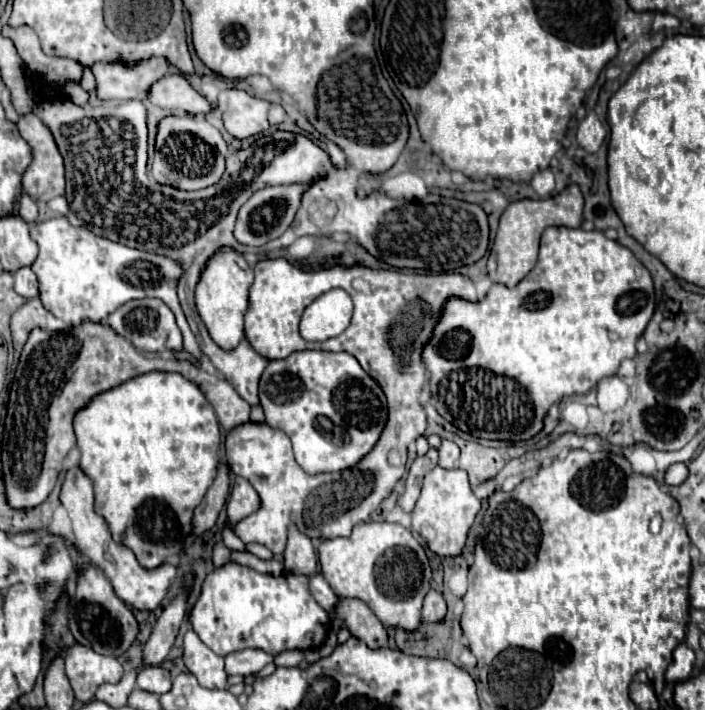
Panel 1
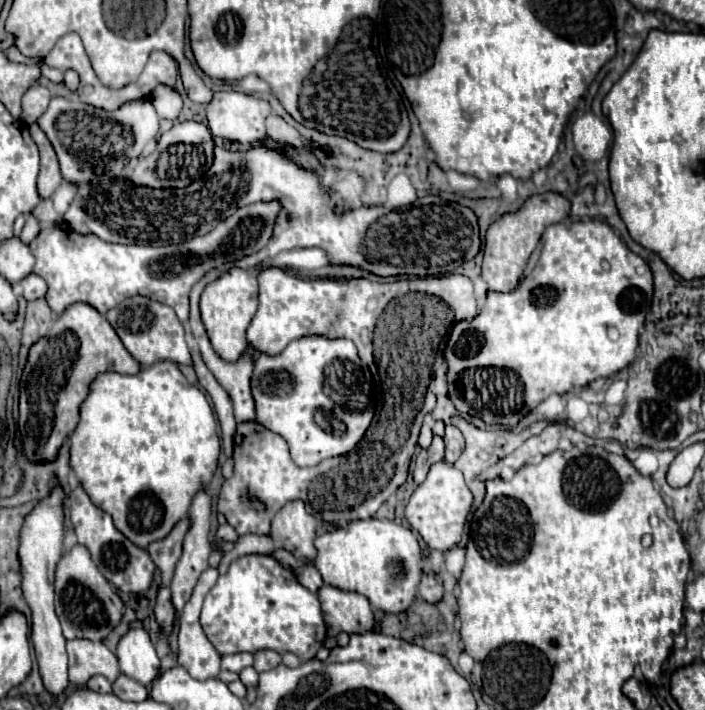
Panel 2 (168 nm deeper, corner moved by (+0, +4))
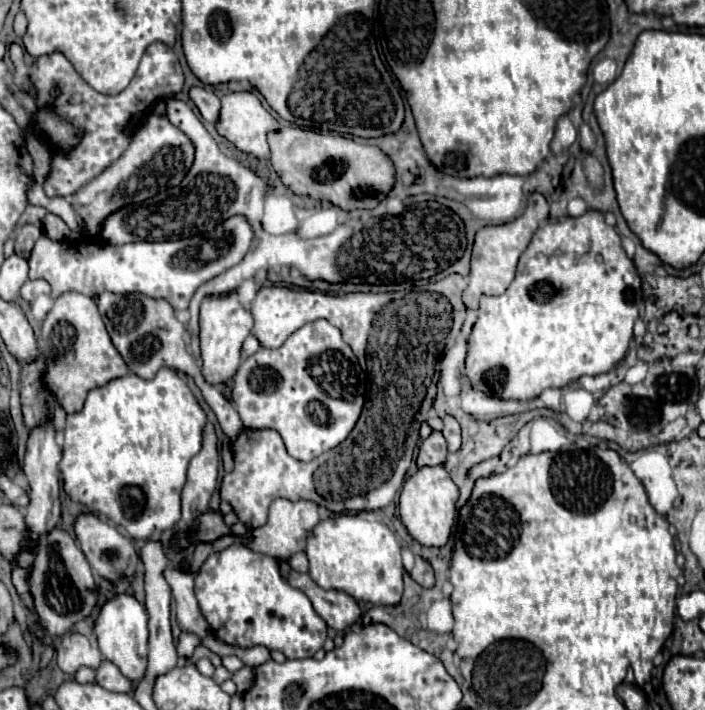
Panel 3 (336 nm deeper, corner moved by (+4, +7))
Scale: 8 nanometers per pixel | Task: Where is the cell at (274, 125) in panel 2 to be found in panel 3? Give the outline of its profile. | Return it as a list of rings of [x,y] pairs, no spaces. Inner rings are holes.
[[[298,126],[282,128],[280,132],[270,134],[270,150],[272,150],[272,168],[278,172],[282,184],[298,196],[308,196],[320,202],[330,202],[340,210],[372,210],[376,208],[394,188],[396,184],[396,170],[392,170],[392,160],[384,154],[378,146],[358,144],[352,138],[344,136],[324,136],[314,130],[302,130]]]

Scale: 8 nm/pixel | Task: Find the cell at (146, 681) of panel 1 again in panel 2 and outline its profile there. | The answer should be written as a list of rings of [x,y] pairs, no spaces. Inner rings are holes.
[[[134,623],[132,629],[120,639],[116,655],[122,673],[142,685],[150,685],[160,675],[160,659],[142,623]]]

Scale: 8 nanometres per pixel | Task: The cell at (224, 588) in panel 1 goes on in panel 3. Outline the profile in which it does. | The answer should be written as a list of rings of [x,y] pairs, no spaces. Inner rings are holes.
[[[234,542],[232,546],[212,552],[206,562],[200,566],[198,576],[194,578],[194,592],[202,610],[202,616],[210,624],[212,634],[232,646],[252,648],[252,646],[266,646],[268,650],[280,650],[286,658],[310,658],[314,656],[324,640],[326,640],[326,622],[314,612],[312,602],[308,596],[292,588],[278,570],[278,560],[260,552],[250,550],[242,542]]]

